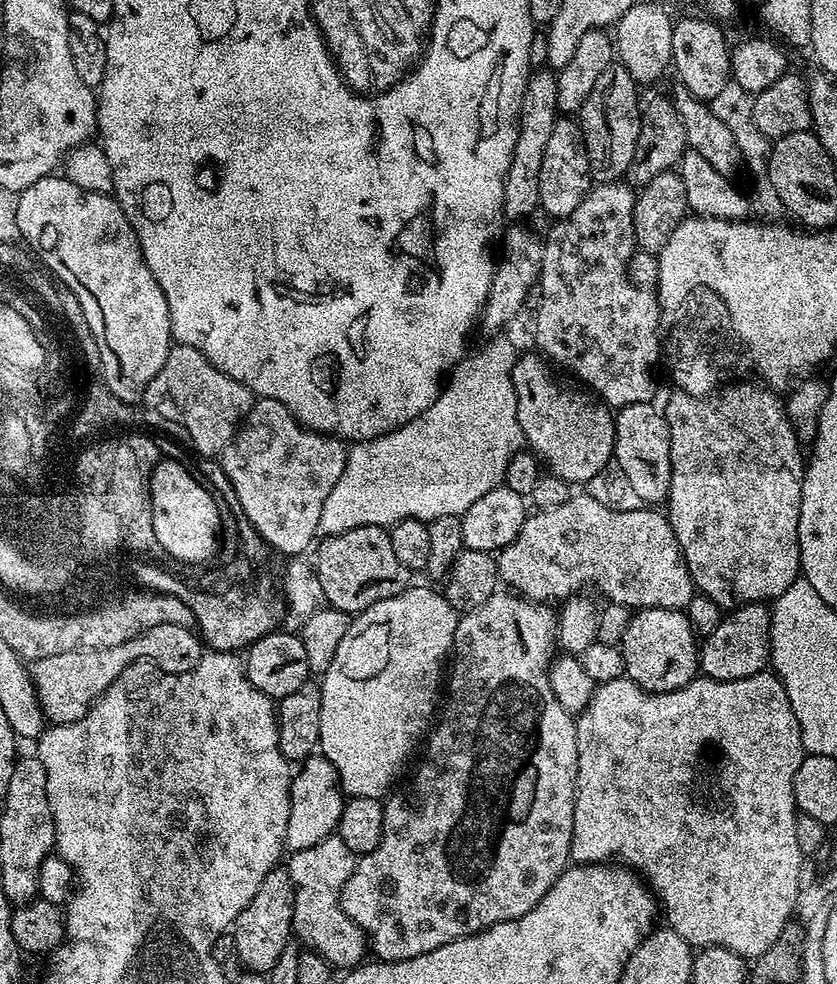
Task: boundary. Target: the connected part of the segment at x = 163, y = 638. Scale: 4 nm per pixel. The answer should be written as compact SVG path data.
M159 624L141 636L113 648L85 647L83 650L56 654L31 661L30 677L45 721L52 724L78 722L115 680L125 675L131 664L153 660L161 673L173 676L193 668L202 655L202 641L195 631L173 624Z

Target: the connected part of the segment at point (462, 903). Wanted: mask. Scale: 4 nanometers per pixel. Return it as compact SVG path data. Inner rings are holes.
M495 591L482 606L472 612L463 613L457 619L450 653L450 671L446 676L446 699L427 737L426 747L423 749L424 761L421 762L412 785L405 792L393 791L383 801L382 842L378 842L374 850L357 859L356 871L350 874L340 895L342 910L363 930L370 941L371 951L376 951L380 955L377 957L384 962L418 958L418 954L438 950L438 946L446 946L455 940L483 932L485 928L495 924L517 920L522 918L522 914L530 914L530 910L534 910L534 906L538 906L538 902L546 898L550 886L558 882L558 878L570 864L578 774L578 738L574 717L562 710L558 698L554 698L554 690L550 690L548 668L558 652L558 616L555 611L548 609L551 607L547 603L533 602L503 591Z

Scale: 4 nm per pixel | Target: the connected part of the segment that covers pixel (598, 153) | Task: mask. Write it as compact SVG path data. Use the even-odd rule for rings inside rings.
M609 66L602 70L590 98L578 113L580 132L584 135L584 149L588 155L588 174L596 184L615 184L627 177L628 167L634 158L634 146L638 146L642 99L638 85L625 68Z

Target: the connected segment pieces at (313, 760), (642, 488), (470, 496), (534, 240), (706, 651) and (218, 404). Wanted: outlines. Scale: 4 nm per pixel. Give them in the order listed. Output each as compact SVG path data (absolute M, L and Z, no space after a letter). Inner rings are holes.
M313 754L303 761L304 768L292 777L292 801L290 802L290 822L286 826L285 849L289 853L306 850L327 836L333 835L344 809L345 795L338 787L338 777L334 766L326 757Z
M655 403L635 404L619 409L615 413L616 421L616 450L614 463L620 467L622 474L626 474L630 486L638 493L638 498L645 505L660 506L667 501L670 490L670 430L663 411L655 408Z
M504 334L493 335L489 340L492 341L477 356L469 355L451 373L450 379L441 387L440 396L426 411L418 414L418 418L406 422L401 428L395 428L392 432L387 432L385 436L379 436L373 440L362 440L353 443L348 448L348 457L346 458L346 466L342 470L342 478L338 478L338 482L334 482L334 490L330 490L326 502L322 502L322 514L318 518L318 533L321 537L346 534L348 530L354 530L360 526L388 528L397 524L400 520L429 522L448 517L461 517L466 510L470 510L470 506L474 506L474 502L478 502L478 498L482 498L482 494L486 494L491 488L497 487L503 481L504 471L510 462L510 458L514 458L516 453L525 447L524 435L518 422L518 402L516 401L514 382L512 381L512 368L516 365L518 351L516 352L515 346L504 337Z
M512 226L503 233L502 248L504 244L504 257L496 260L496 273L490 282L490 294L484 303L484 311L480 313L479 327L485 328L488 334L501 331L503 324L508 324L520 312L520 307L528 300L528 295L533 295L537 287L540 271L542 270L542 254L544 245L541 237L535 236L524 226ZM508 232L508 233L507 233Z
M767 603L744 604L743 607L729 611L714 630L714 634L703 637L698 648L698 668L709 680L730 682L740 678L750 678L769 667L770 626L772 614Z
M173 343L162 370L144 387L142 405L156 424L189 444L200 456L219 457L233 425L241 423L254 403L248 387L220 372L194 346Z

